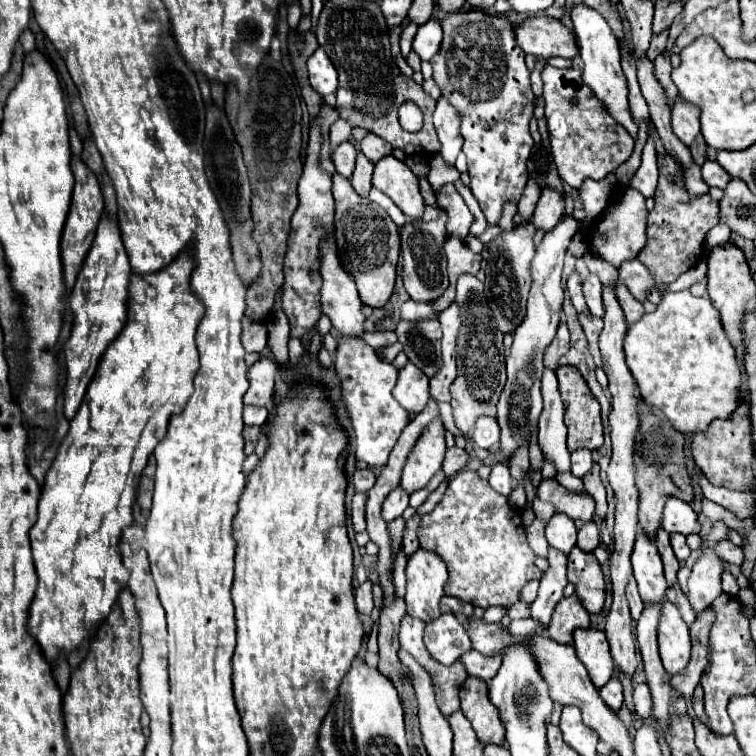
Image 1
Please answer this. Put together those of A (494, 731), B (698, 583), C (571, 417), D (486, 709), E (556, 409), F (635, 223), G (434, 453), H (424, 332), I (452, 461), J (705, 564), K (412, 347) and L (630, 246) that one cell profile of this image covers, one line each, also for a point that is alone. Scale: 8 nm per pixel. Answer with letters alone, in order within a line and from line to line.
A D
B J
C
E
F L
G
H K
I

